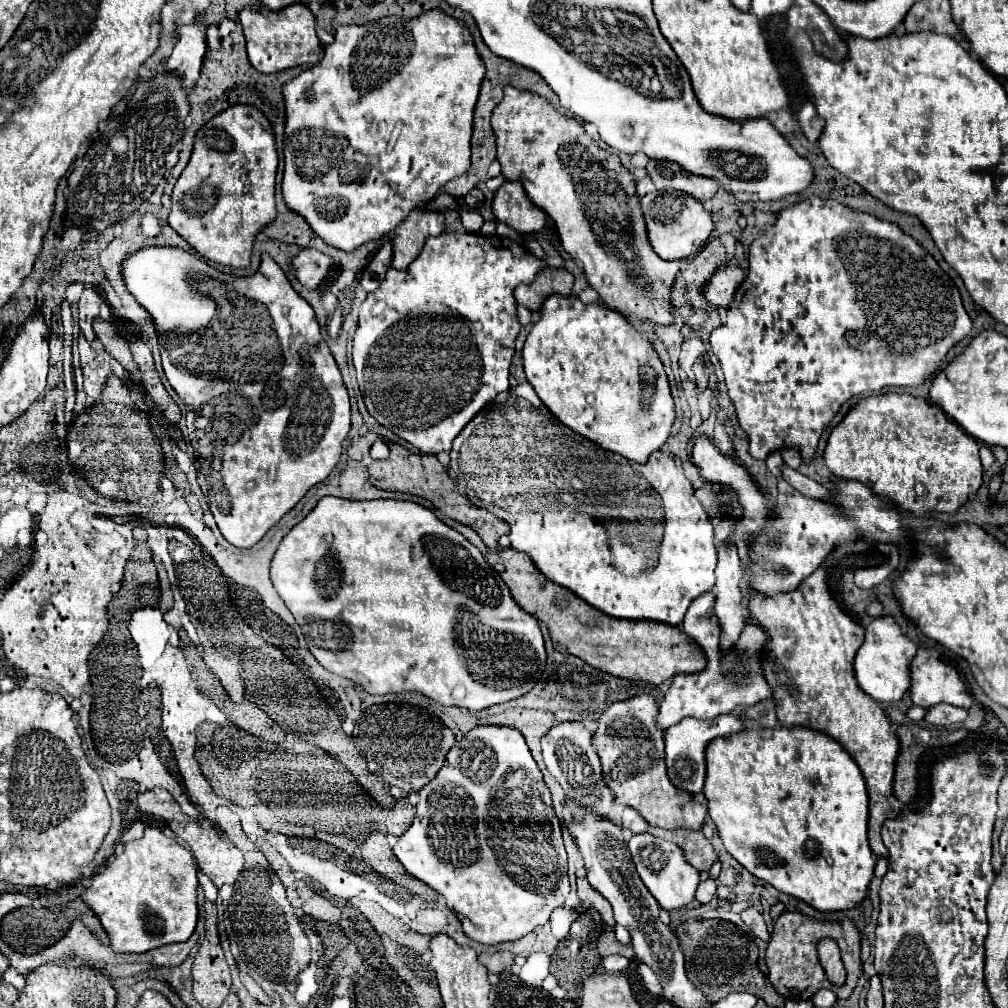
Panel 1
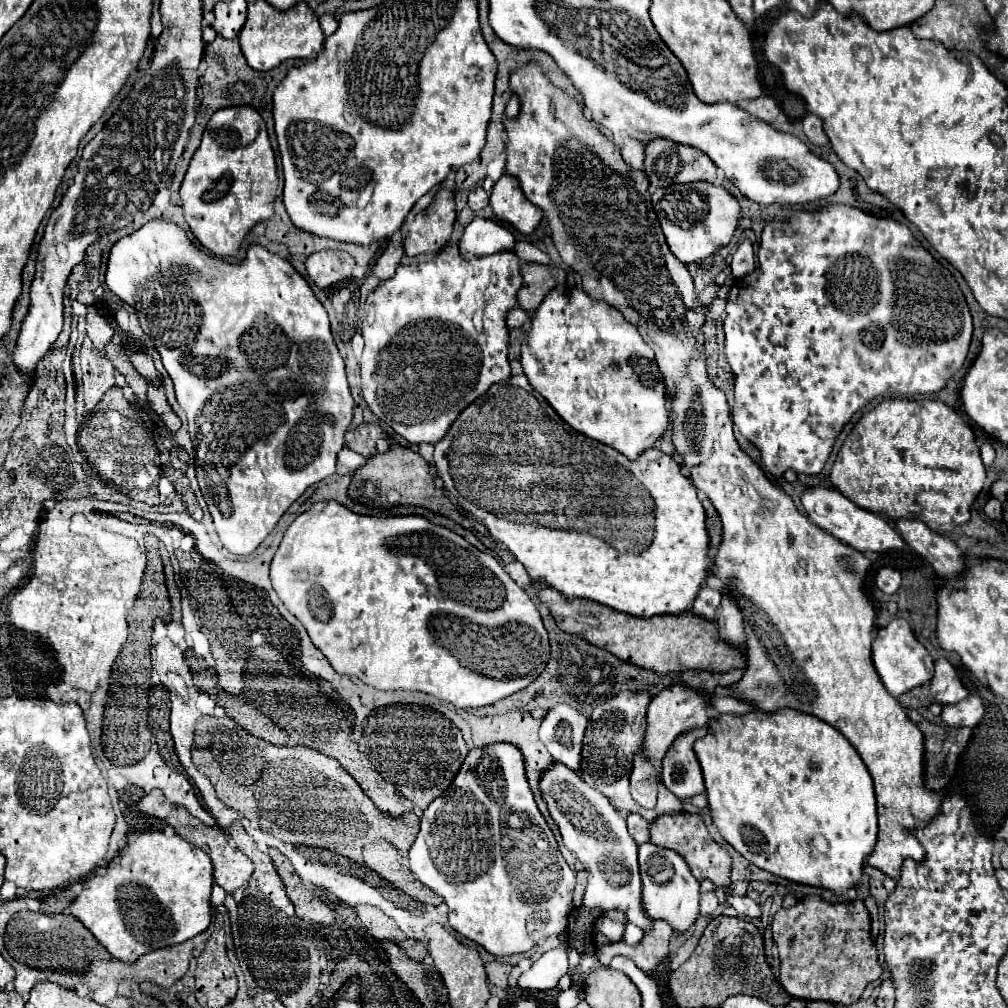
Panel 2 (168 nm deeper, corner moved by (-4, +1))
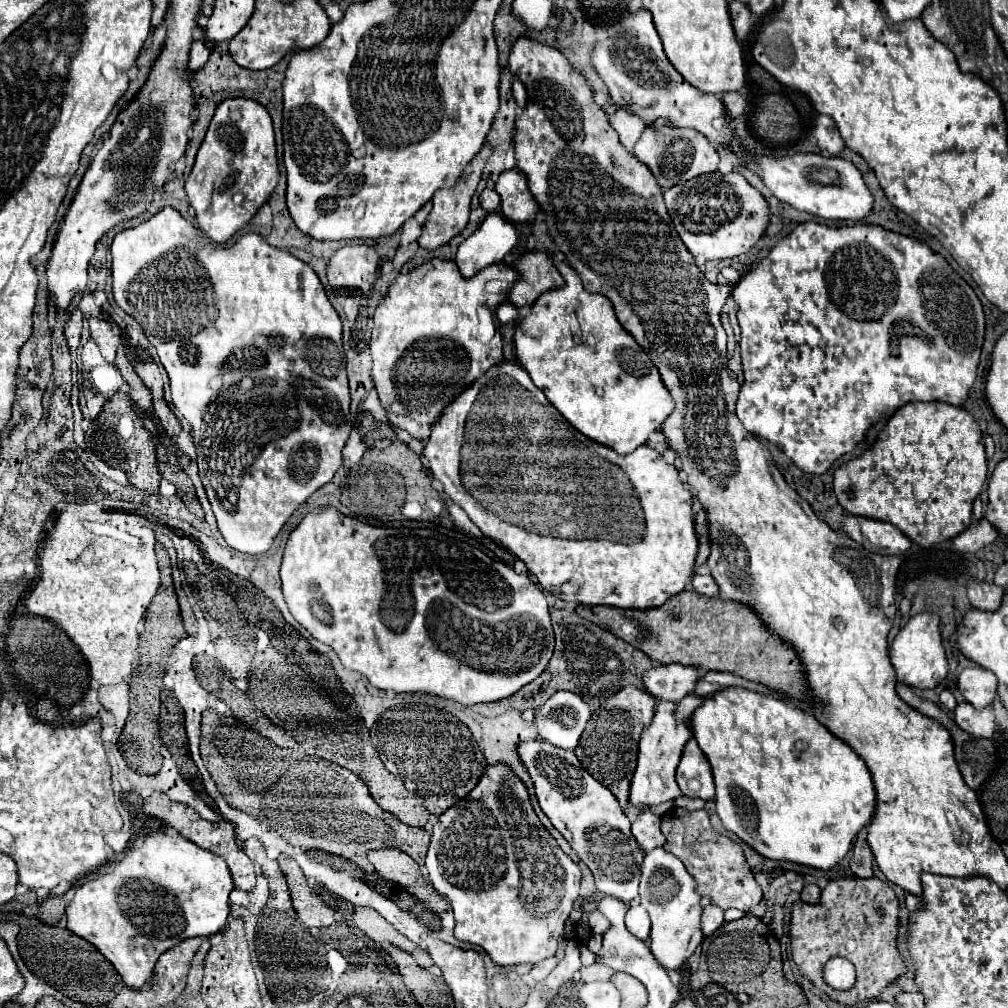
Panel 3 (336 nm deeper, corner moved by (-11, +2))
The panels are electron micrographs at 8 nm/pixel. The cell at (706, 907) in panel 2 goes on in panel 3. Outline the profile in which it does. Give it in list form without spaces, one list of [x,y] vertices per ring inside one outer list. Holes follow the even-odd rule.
[[[707,905],[703,909],[703,915],[701,915],[703,935],[707,935],[707,937],[713,935],[721,925],[723,925],[723,909],[717,905]]]

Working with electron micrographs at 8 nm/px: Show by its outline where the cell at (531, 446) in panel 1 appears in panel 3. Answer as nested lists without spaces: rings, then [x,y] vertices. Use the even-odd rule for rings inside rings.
[[[503,361],[499,365],[493,365],[491,369],[487,369],[487,373],[483,373],[483,377],[479,377],[479,381],[475,381],[475,385],[469,385],[463,393],[459,393],[459,397],[455,397],[455,401],[447,405],[443,415],[439,415],[439,421],[435,421],[435,425],[431,427],[431,437],[423,449],[423,455],[427,457],[433,477],[441,481],[443,491],[469,515],[469,519],[481,529],[481,533],[499,541],[509,553],[521,559],[527,565],[529,573],[535,575],[539,585],[563,601],[579,605],[609,605],[621,609],[651,609],[685,591],[695,575],[695,557],[699,543],[693,529],[693,495],[685,489],[675,465],[667,465],[661,455],[647,445],[637,447],[629,455],[617,455],[613,449],[587,439],[563,419],[563,415],[547,401],[543,391],[533,385],[527,371],[517,363]],[[579,529],[585,529],[585,539],[579,539]]]

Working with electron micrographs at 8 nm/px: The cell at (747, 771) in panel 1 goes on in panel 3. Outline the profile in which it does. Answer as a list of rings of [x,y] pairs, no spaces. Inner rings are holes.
[[[727,687],[721,689],[719,693],[713,693],[711,697],[707,697],[701,705],[701,709],[695,709],[695,713],[691,715],[691,719],[687,721],[687,725],[693,731],[695,741],[699,743],[701,751],[705,753],[707,761],[711,763],[713,769],[713,779],[715,779],[715,803],[717,803],[717,813],[723,821],[723,827],[731,833],[735,833],[737,837],[741,837],[747,845],[751,845],[757,853],[761,853],[767,859],[785,859],[785,861],[795,861],[801,865],[811,865],[823,871],[829,871],[831,867],[835,867],[851,849],[851,843],[855,839],[855,835],[867,827],[867,823],[871,821],[873,813],[875,813],[875,787],[873,787],[873,779],[869,775],[867,765],[863,763],[863,759],[859,755],[853,753],[853,749],[843,743],[841,739],[837,739],[825,725],[821,725],[815,715],[811,715],[809,711],[797,707],[791,701],[783,701],[783,699],[775,699],[771,695],[763,695],[763,693],[755,693],[743,687]]]

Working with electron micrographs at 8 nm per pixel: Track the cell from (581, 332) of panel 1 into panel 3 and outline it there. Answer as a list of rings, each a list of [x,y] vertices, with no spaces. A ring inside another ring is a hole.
[[[557,263],[565,285],[543,293],[531,313],[523,317],[515,327],[515,357],[519,365],[529,373],[531,381],[545,393],[549,403],[585,437],[613,449],[619,455],[633,453],[643,445],[651,431],[661,429],[661,423],[673,411],[673,399],[665,389],[657,367],[649,355],[637,345],[625,329],[621,329],[613,305],[607,297],[587,293],[579,281],[575,269],[567,263]]]

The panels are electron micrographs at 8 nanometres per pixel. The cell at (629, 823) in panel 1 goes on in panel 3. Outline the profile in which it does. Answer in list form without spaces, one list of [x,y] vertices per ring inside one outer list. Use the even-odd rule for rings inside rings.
[[[641,811],[637,815],[637,819],[633,821],[631,833],[637,839],[643,853],[649,853],[649,851],[665,845],[665,837],[659,827],[661,827],[661,819],[651,811]]]

